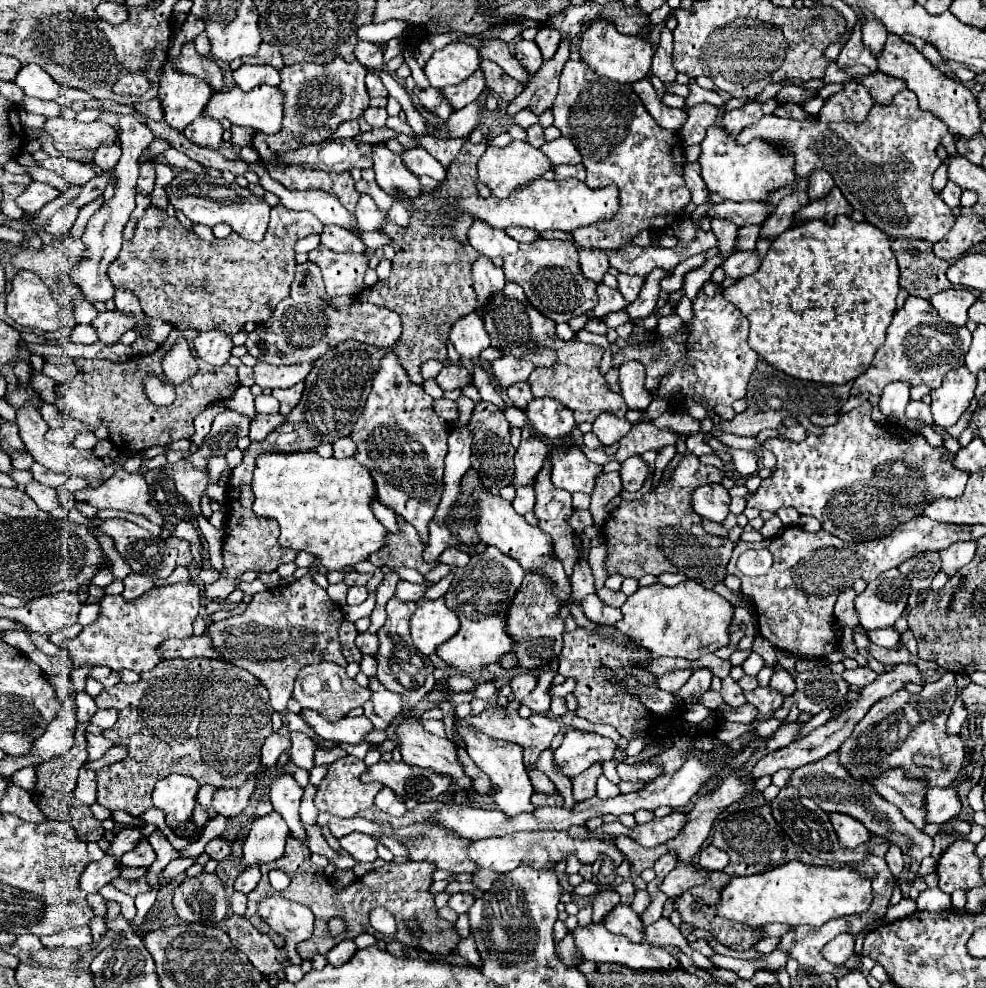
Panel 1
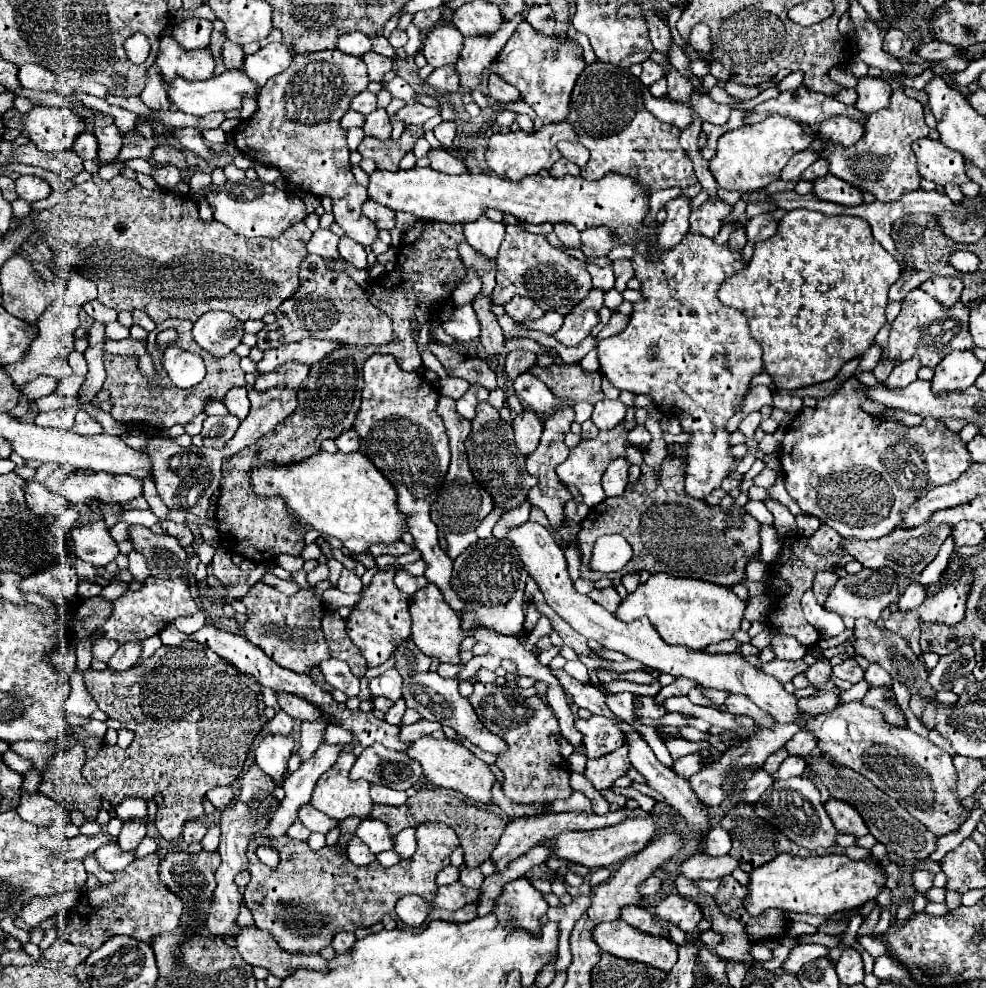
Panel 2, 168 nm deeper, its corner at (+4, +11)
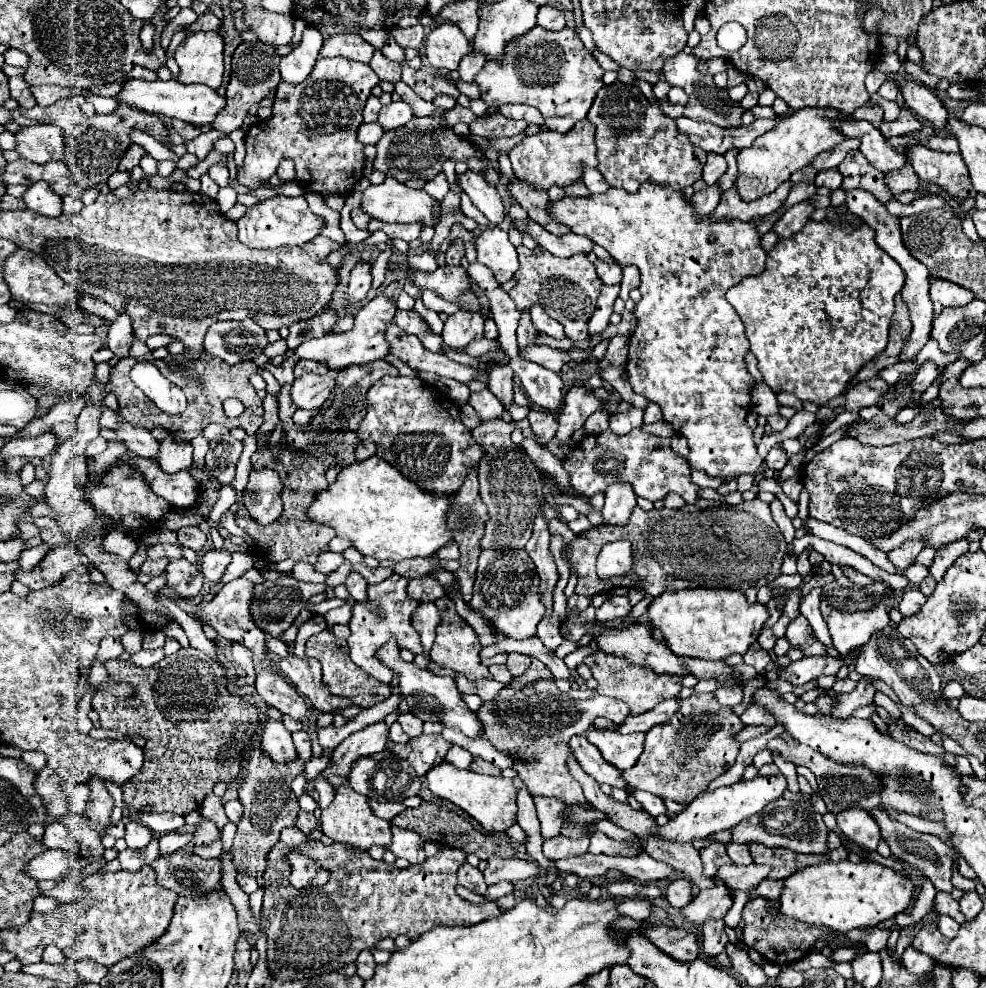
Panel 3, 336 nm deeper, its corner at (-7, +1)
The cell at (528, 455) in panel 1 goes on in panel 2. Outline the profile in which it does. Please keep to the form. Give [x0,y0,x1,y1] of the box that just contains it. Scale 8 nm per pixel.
[513,410,543,456]

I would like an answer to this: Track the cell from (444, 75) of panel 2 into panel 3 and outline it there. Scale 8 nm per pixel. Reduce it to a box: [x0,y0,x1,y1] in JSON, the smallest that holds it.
[458,48,486,82]

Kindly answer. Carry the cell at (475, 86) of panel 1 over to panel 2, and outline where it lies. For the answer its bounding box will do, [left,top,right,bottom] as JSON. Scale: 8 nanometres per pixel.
[455,14,521,90]

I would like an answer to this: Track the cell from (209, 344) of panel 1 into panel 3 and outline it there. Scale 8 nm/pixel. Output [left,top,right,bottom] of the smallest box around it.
[204,318,266,364]

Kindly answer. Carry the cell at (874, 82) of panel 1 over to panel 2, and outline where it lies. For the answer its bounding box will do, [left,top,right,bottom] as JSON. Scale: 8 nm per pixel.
[855,76,891,114]

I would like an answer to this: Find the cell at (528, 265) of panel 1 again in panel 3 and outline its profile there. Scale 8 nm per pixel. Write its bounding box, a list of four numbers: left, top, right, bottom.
[508,246,600,340]

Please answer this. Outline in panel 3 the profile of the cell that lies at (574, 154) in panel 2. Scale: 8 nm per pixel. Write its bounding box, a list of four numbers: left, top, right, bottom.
[582,168,610,194]

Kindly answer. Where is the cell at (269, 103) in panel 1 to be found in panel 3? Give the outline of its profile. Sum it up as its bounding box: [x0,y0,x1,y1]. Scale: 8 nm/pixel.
[116,80,226,126]

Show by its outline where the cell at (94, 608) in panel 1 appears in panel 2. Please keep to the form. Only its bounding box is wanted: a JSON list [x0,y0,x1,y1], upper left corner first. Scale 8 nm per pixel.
[99,580,127,600]

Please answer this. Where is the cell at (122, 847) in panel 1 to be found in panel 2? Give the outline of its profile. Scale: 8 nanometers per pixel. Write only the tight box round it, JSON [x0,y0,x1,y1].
[63,832,117,858]

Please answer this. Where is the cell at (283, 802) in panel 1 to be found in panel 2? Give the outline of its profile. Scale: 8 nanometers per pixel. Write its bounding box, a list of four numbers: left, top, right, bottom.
[255,736,295,784]

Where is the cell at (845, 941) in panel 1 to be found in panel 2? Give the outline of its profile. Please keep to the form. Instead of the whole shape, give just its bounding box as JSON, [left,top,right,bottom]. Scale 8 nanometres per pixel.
[783,944,829,972]

